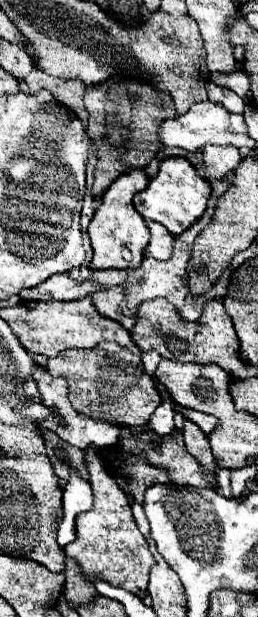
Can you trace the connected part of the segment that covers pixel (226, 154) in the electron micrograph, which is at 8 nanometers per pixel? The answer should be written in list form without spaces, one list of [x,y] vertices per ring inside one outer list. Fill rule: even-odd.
[[[206,146],[206,150],[202,150],[202,156],[206,174],[212,178],[226,178],[230,172],[234,172],[242,158],[234,146]]]

